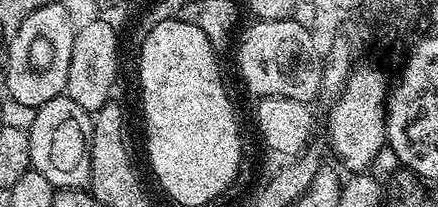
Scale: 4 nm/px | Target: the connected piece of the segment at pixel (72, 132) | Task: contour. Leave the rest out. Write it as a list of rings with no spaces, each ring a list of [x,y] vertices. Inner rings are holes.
[[[53,98],[36,109],[30,135],[30,164],[56,188],[86,188],[90,184],[90,129],[93,117],[71,98]]]

